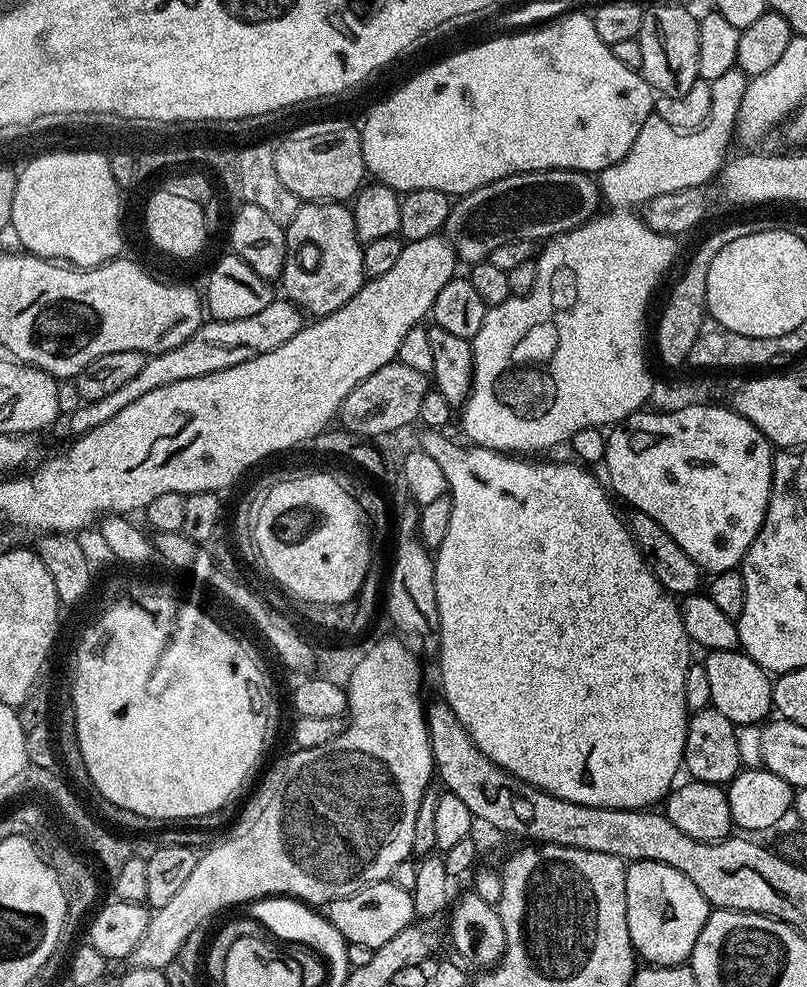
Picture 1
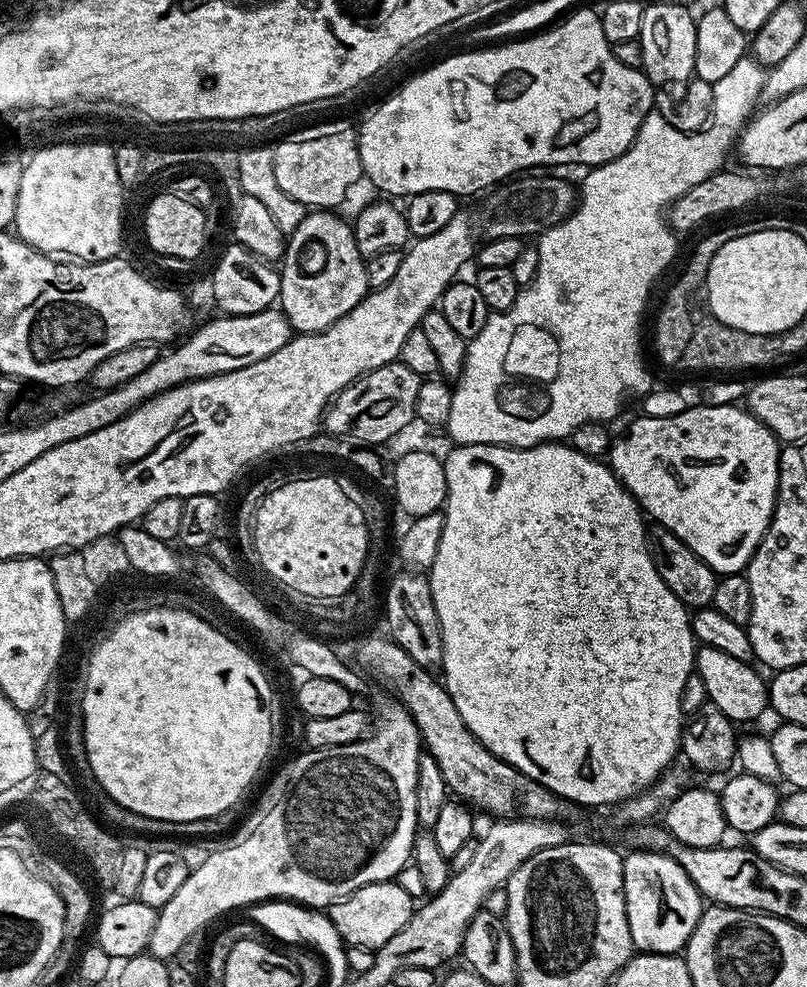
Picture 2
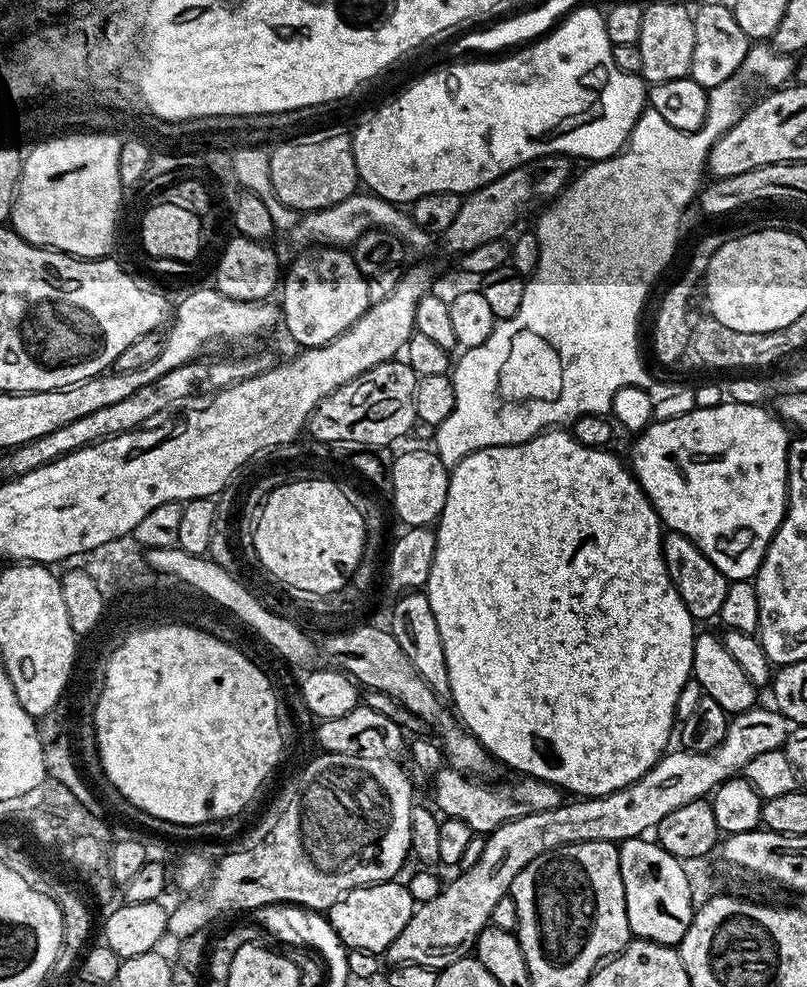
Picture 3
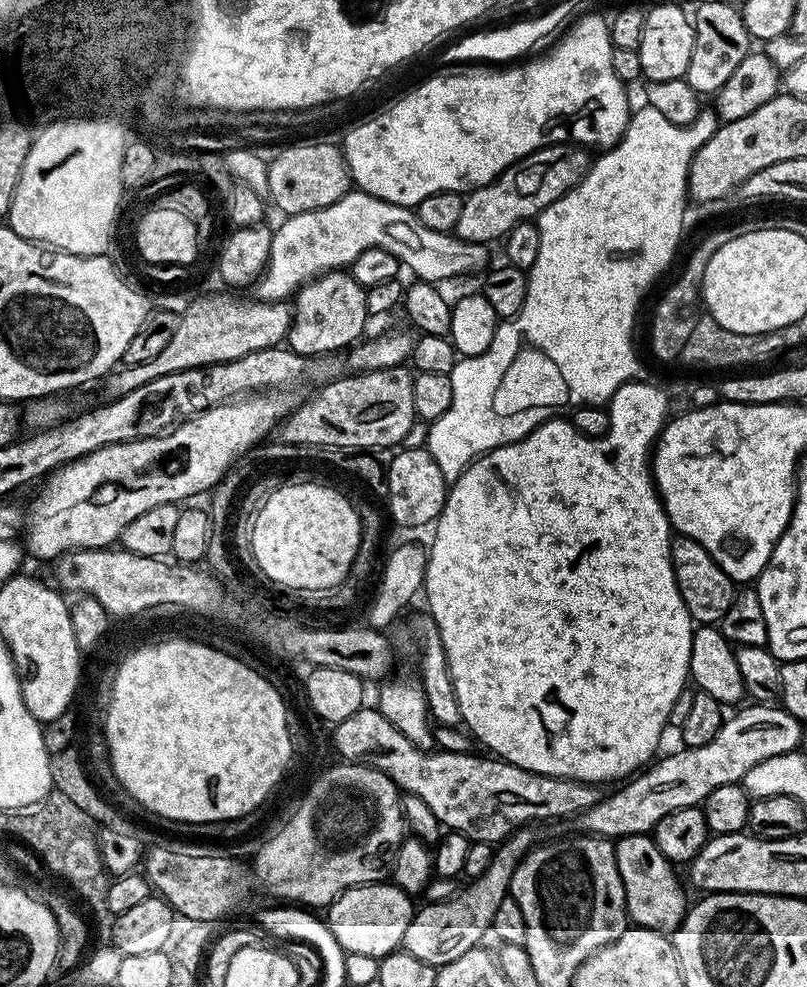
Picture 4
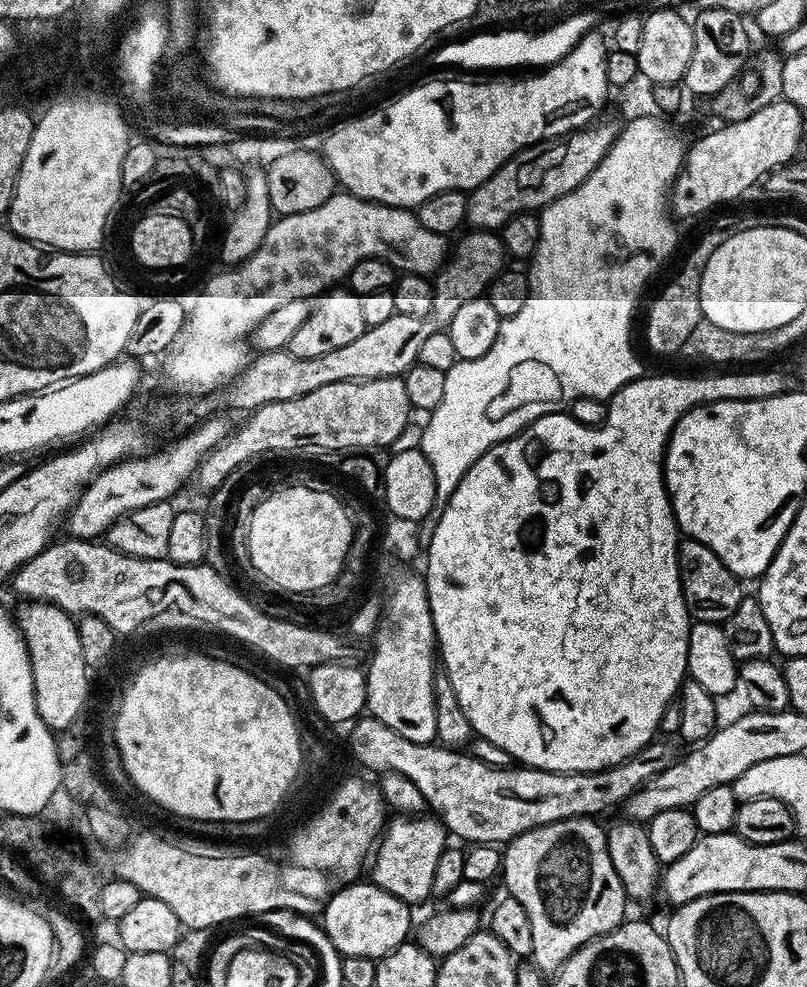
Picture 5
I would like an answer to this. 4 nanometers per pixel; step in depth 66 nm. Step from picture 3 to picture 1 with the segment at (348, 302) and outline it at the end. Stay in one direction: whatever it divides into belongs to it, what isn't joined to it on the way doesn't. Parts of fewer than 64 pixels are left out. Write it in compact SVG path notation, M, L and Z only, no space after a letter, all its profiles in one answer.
M304 202L286 226L286 258L282 273L283 295L297 304L309 317L329 316L334 310L346 306L354 294L364 285L366 279L362 270L364 249L355 232L353 209L344 202Z

